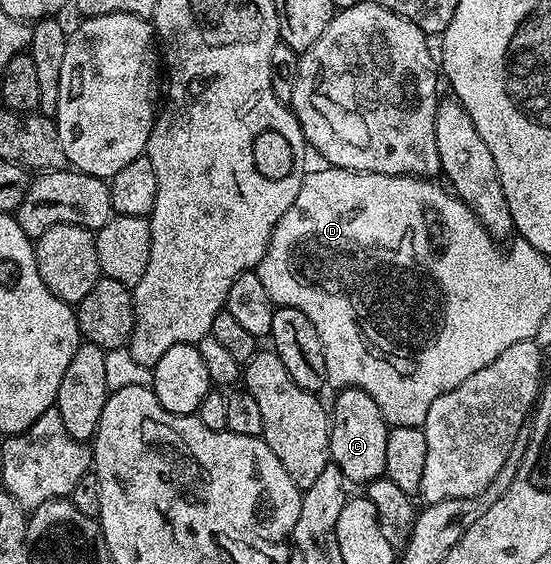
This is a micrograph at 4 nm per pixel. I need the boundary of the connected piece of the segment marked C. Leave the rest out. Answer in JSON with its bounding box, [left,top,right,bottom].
[327,387,389,485]

